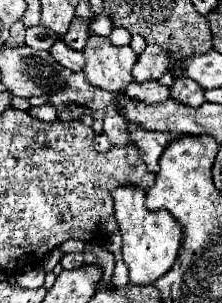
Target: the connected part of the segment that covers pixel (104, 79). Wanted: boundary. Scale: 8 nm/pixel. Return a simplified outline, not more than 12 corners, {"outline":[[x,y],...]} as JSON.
{"outline":[[90,36],[84,74],[92,86],[122,92],[138,56]]}

